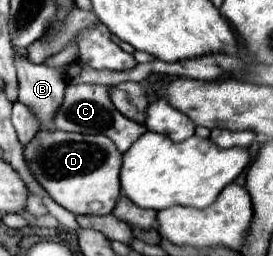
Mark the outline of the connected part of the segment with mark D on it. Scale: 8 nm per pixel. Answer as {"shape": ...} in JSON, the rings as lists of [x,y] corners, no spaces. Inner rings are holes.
{"shape":[[[38,132],[36,138],[24,148],[26,162],[34,174],[34,178],[42,184],[42,188],[56,200],[60,206],[70,210],[72,214],[110,214],[120,196],[120,168],[122,168],[122,152],[114,146],[110,138],[104,134],[70,134],[70,132]]]}

